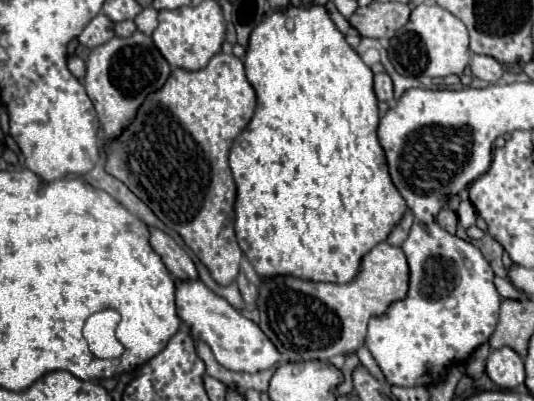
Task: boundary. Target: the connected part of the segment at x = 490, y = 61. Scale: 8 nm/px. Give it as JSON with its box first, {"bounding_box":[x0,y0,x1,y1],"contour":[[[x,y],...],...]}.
{"bounding_box":[470,54,502,82],"contour":[[[474,54],[472,62],[470,62],[472,74],[480,80],[486,82],[498,82],[502,76],[502,64],[498,60],[494,60],[492,56],[482,56],[482,54]]]}

